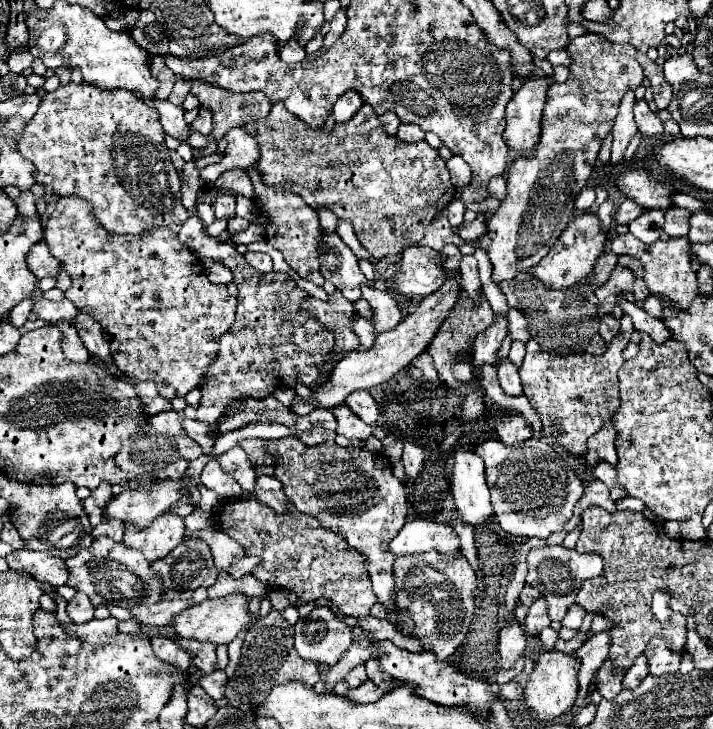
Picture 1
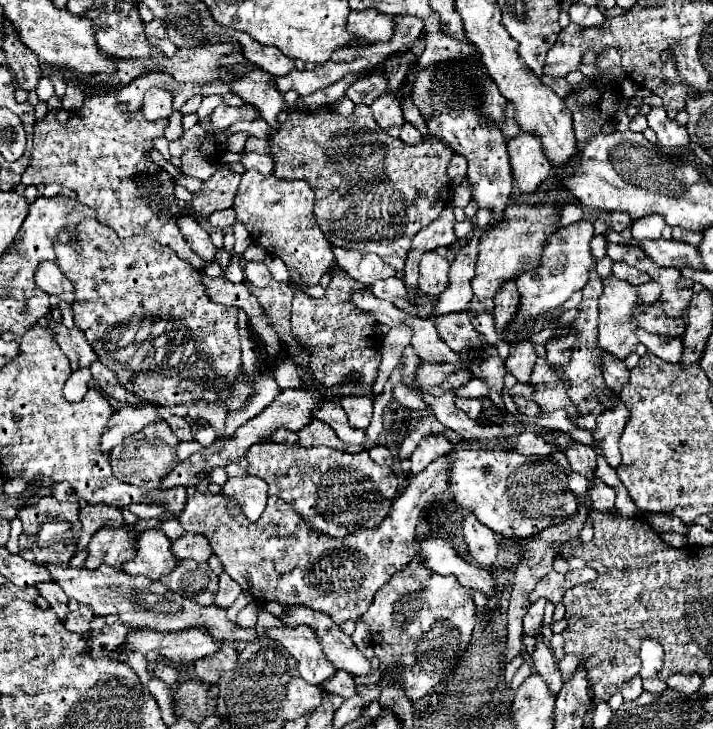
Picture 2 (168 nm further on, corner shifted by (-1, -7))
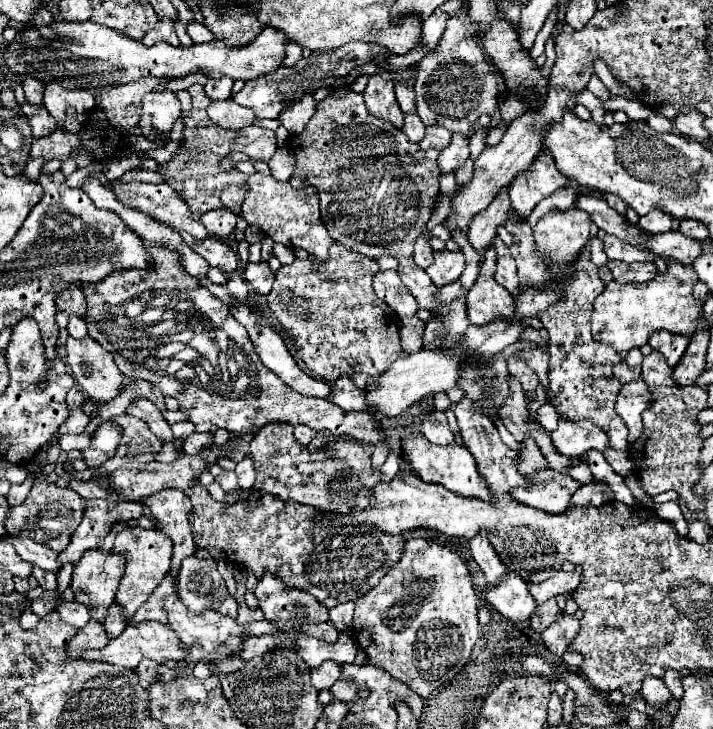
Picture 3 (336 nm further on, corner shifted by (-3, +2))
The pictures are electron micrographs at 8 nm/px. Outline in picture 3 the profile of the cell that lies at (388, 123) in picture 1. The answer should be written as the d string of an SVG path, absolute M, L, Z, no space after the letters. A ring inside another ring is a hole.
M371 74L363 96L365 96L365 106L371 110L373 116L389 120L397 128L403 126L405 114L401 112L401 108L397 104L391 80L383 80L379 74Z

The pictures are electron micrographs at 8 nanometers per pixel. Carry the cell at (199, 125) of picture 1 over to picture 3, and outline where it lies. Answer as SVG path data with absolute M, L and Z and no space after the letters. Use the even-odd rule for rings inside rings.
M347 44L347 46L333 50L333 52L331 50L317 50L309 58L301 58L291 68L279 66L275 72L263 74L255 80L247 80L243 90L233 94L231 100L241 106L251 108L257 118L277 118L281 114L281 110L285 106L289 106L291 102L297 102L305 94L313 94L319 88L333 86L337 80L347 78L347 74L351 70L355 70L357 66L365 66L365 64L373 62L377 58L377 54L385 54L385 52L387 52L387 48L383 48L379 44Z

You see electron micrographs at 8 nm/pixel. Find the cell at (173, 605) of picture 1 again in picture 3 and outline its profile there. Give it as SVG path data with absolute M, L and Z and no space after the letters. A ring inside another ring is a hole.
M89 620L87 626L81 628L67 644L67 654L73 658L79 658L81 652L85 652L87 648L103 648L107 646L107 642L109 642L109 636L103 624L99 624L97 620Z

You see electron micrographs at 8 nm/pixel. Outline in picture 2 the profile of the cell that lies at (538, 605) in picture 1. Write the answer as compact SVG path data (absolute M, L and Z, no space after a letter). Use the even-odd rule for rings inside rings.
M537 635L537 649L533 653L533 665L535 665L535 671L545 679L549 681L549 691L553 691L553 697L559 695L561 691L561 673L557 671L557 663L555 663L555 657L553 657L553 651L543 643L543 637Z

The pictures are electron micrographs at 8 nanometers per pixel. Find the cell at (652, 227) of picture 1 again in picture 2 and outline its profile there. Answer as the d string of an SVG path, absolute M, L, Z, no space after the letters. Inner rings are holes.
M649 215L645 219L637 219L631 227L635 239L659 239L665 229L665 219L661 215Z

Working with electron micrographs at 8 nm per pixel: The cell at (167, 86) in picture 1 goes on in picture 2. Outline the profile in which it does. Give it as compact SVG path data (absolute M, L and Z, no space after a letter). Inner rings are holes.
M153 87L145 93L143 99L143 115L149 121L157 121L157 119L169 119L173 113L171 107L171 93L167 93L165 89Z

